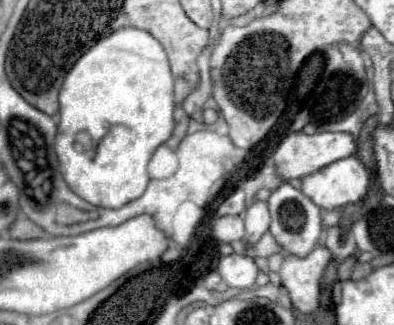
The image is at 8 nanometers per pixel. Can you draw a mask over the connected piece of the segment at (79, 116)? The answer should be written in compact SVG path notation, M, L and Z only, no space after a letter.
M119 28L91 46L67 72L59 90L59 126L55 136L55 152L67 186L93 206L121 208L139 198L147 184L147 164L159 144L167 142L173 128L173 76L167 52L145 30Z

